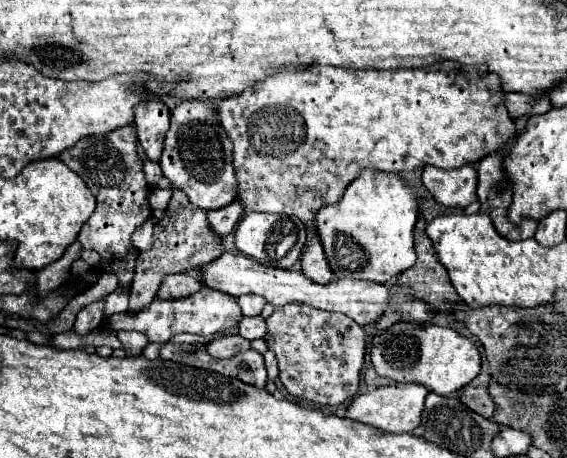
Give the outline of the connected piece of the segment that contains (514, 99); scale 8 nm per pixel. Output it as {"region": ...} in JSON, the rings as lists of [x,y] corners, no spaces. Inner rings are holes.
{"region":[[[506,93],[504,107],[508,109],[508,115],[516,119],[520,115],[536,115],[536,113],[550,111],[550,101],[548,101],[548,95],[544,95],[542,99],[536,99],[520,93]]]}

